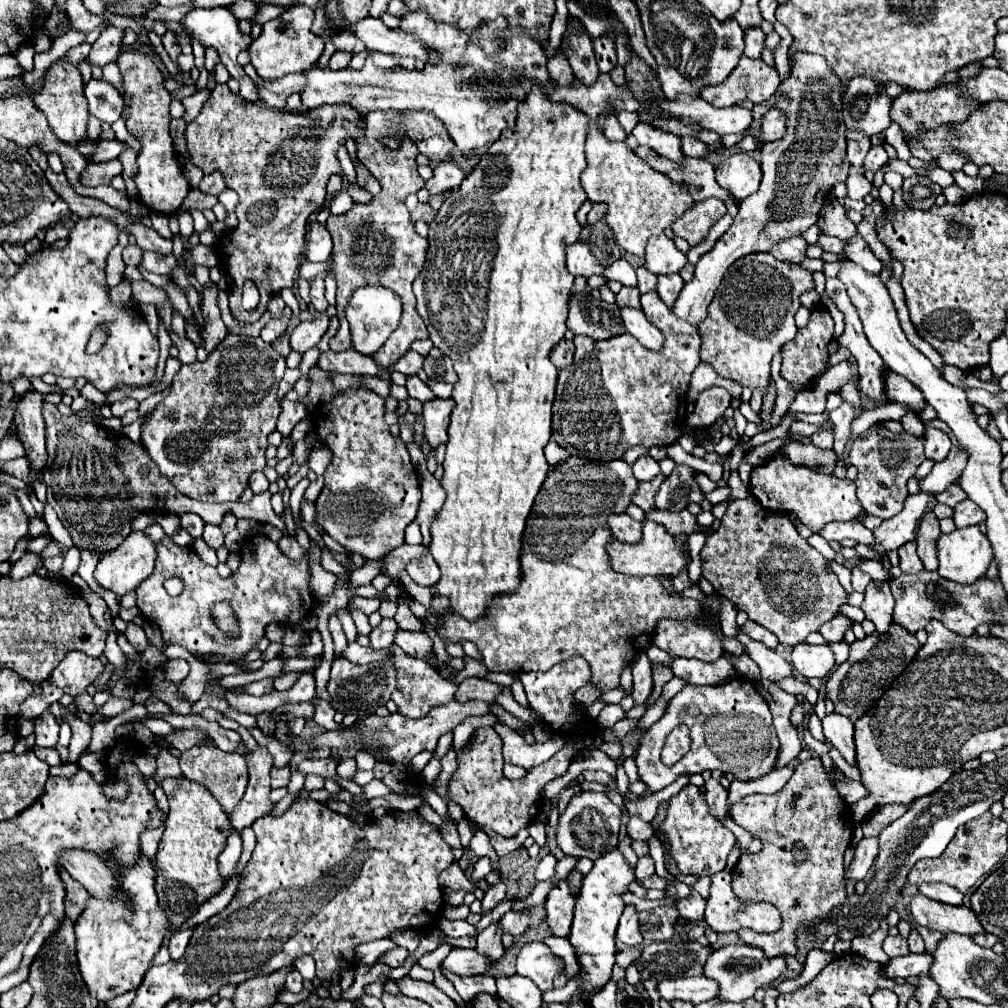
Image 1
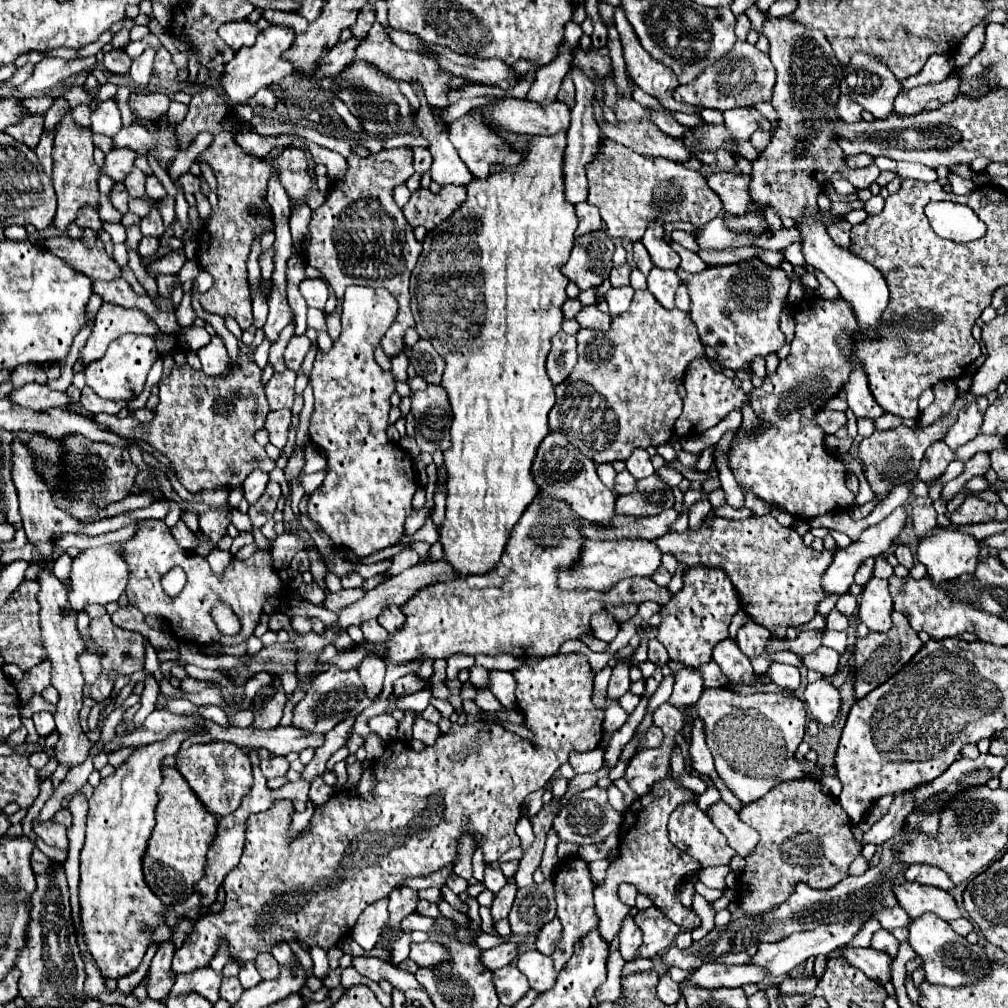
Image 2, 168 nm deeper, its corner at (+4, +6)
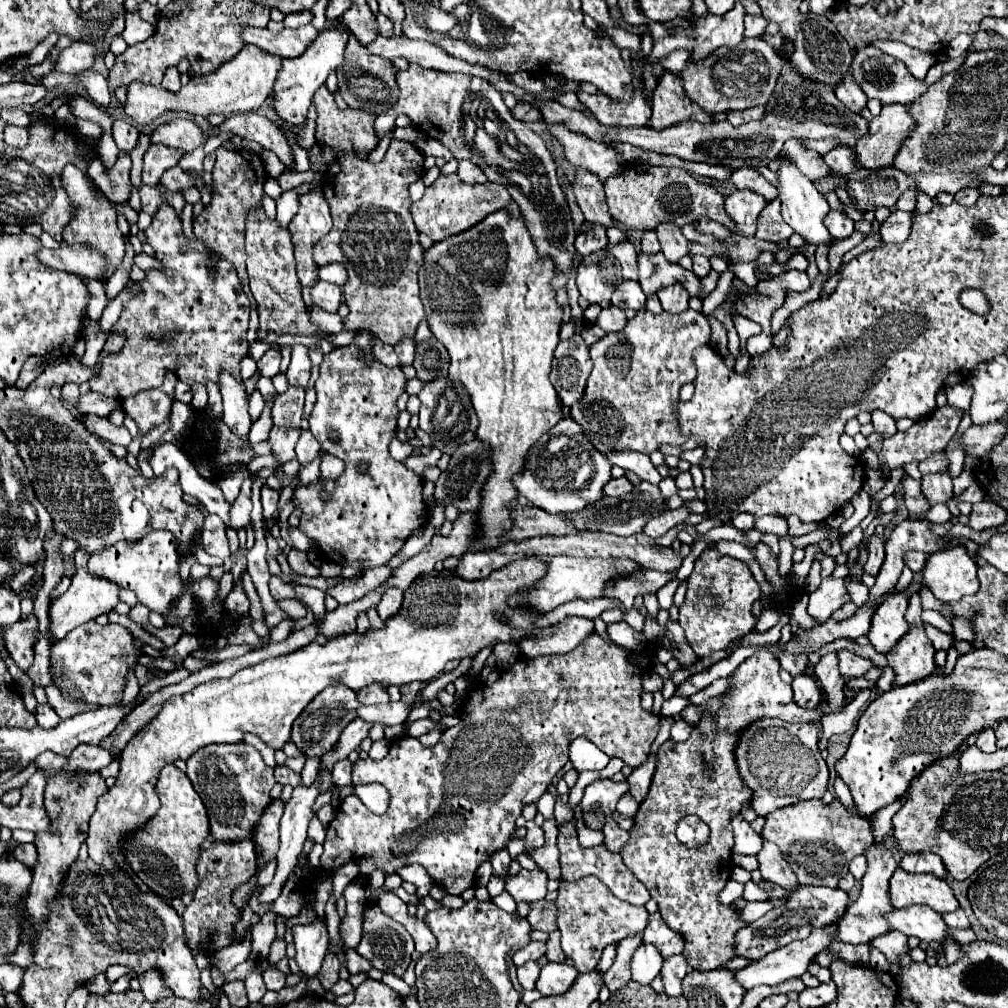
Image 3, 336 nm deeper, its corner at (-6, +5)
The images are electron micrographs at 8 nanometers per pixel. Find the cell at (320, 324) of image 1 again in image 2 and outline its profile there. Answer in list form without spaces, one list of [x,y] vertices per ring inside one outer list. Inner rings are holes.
[[[293,335],[291,337],[291,341],[287,343],[287,349],[285,349],[285,365],[289,371],[297,373],[301,369],[303,357],[309,351],[309,347],[311,347],[311,341],[305,335],[301,335],[301,337]]]

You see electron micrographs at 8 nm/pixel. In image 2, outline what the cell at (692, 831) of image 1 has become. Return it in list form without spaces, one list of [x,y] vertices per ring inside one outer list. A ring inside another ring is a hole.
[[[683,805],[681,809],[675,809],[671,813],[671,817],[669,817],[669,841],[677,849],[695,857],[703,867],[729,865],[731,859],[735,857],[733,849],[725,841],[725,835],[711,823],[711,819],[697,805]]]

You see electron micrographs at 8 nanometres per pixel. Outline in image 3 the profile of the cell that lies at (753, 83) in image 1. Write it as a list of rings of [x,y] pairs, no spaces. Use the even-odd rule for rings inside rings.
[[[745,38],[739,46],[735,48],[719,48],[715,54],[709,54],[703,62],[699,64],[687,64],[683,72],[677,72],[683,78],[683,88],[687,96],[697,102],[703,110],[717,114],[717,112],[727,112],[727,110],[747,110],[759,104],[767,104],[771,98],[775,84],[779,80],[779,70],[783,68],[783,58],[761,38]]]

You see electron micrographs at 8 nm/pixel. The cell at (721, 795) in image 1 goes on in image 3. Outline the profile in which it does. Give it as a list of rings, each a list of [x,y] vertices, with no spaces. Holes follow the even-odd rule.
[[[763,840],[763,848],[757,854],[757,858],[759,858],[759,872],[765,880],[771,880],[781,888],[791,888],[791,890],[797,888],[797,878],[793,870],[789,868],[789,864],[785,862],[785,858],[781,856],[779,848],[773,842]]]

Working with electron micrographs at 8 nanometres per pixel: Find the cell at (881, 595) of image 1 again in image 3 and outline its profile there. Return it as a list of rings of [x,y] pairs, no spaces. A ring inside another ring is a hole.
[[[903,592],[885,594],[883,602],[877,606],[869,630],[869,640],[873,648],[881,654],[889,652],[897,640],[907,632],[905,622],[905,610],[907,610],[907,596]]]

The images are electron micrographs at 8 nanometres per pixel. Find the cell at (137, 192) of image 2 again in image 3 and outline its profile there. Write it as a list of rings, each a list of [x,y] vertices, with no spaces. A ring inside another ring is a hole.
[[[159,206],[159,210],[153,216],[151,226],[145,230],[145,236],[147,236],[147,242],[153,246],[155,256],[163,262],[163,270],[149,270],[147,278],[139,282],[141,292],[135,294],[125,304],[121,318],[111,328],[111,332],[125,332],[127,342],[119,354],[111,354],[101,362],[99,376],[89,380],[91,390],[103,396],[127,398],[135,392],[161,386],[165,370],[171,370],[179,380],[187,384],[191,382],[205,384],[207,380],[217,382],[221,368],[239,376],[239,370],[241,370],[239,362],[247,354],[247,348],[249,348],[249,342],[245,338],[247,322],[249,322],[249,300],[245,292],[241,290],[237,272],[231,266],[231,262],[219,260],[215,264],[217,276],[209,278],[209,252],[199,240],[195,242],[185,240],[181,222],[177,220],[173,206]]]

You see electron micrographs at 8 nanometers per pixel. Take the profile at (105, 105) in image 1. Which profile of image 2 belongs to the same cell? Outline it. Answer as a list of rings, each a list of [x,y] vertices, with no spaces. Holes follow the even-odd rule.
[[[111,99],[101,101],[99,107],[91,113],[93,133],[103,133],[107,137],[113,137],[121,127],[123,127],[121,125],[121,113],[119,113],[117,105]]]

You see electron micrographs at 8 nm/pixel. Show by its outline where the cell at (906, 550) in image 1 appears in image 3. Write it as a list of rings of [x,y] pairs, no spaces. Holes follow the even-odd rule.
[[[907,552],[907,554],[905,554],[905,564],[907,564],[913,572],[919,572],[919,570],[923,568],[925,560],[927,560],[927,554],[923,554],[923,552]]]

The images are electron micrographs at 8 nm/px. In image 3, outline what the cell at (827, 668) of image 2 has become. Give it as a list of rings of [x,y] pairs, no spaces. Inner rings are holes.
[[[839,650],[839,672],[843,676],[863,676],[869,668],[873,668],[873,662],[871,660],[865,660],[865,658],[859,658],[857,654],[853,654],[851,650]]]

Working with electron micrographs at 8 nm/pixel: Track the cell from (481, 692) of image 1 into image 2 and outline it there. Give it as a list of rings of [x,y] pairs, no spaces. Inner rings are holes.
[[[445,659],[434,660],[433,669],[434,672],[430,678],[432,696],[446,700],[451,695],[459,695],[459,691],[461,691],[461,683],[459,683],[457,679],[451,681],[447,678],[447,661],[445,661]]]

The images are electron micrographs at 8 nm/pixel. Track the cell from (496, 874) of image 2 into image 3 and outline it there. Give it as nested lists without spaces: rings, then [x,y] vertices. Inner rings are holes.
[[[503,848],[503,850],[499,850],[499,852],[495,852],[495,854],[491,854],[491,866],[493,866],[493,872],[495,872],[495,876],[501,876],[501,878],[509,878],[509,864],[511,864],[511,856],[509,856],[509,852],[507,852],[507,848]]]

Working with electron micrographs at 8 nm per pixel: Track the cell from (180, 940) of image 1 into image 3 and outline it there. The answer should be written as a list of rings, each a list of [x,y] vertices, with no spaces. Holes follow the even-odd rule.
[[[149,968],[141,974],[137,974],[137,980],[141,982],[141,992],[147,1000],[155,1002],[159,998],[167,998],[173,996],[173,990],[165,984],[165,976],[159,968]]]

